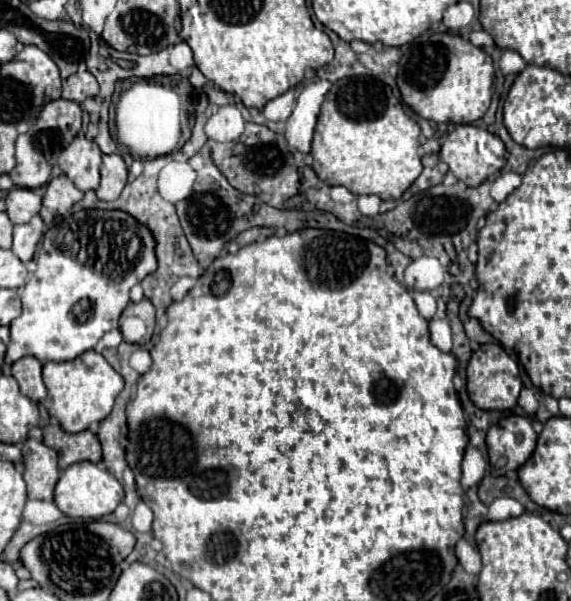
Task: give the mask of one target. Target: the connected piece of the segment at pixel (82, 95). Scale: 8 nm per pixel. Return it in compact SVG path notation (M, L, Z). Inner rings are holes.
M80 68L76 74L72 74L70 78L64 80L62 98L66 98L66 100L74 100L80 104L88 96L96 96L96 94L98 94L98 82L86 68Z

